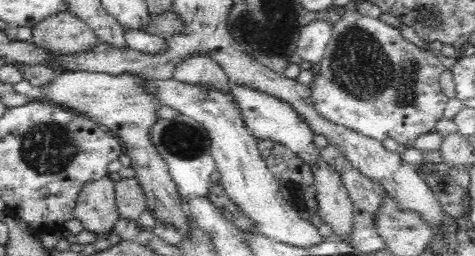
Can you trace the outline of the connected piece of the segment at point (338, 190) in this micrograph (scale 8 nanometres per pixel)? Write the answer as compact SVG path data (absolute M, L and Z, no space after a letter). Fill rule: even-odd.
M322 160L318 169L310 169L314 176L318 211L323 223L328 223L334 239L344 240L353 230L353 205L344 183L328 162Z

